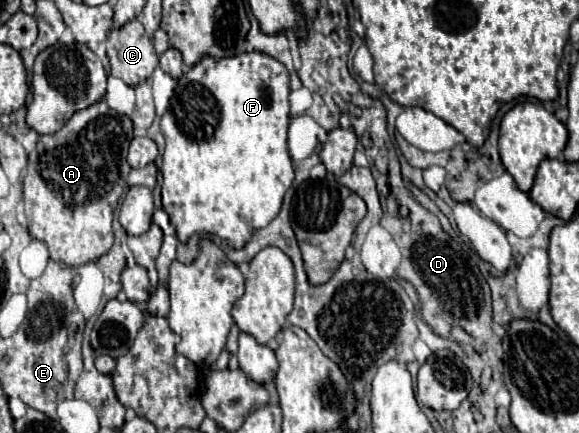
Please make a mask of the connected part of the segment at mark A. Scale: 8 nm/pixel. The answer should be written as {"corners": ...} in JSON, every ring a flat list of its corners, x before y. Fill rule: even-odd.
{"corners":[[101,99,101,103,87,107,85,111,77,111,77,115,73,115,69,123,65,123,65,127,55,135,39,137,35,151,29,153,29,163,23,179,27,227,33,239,39,239,47,245,53,261,65,263,67,267,81,267,85,263,97,261,111,249,113,211,123,193,125,177,131,171,127,163,129,139,133,139,131,119,109,109,105,99]]}

